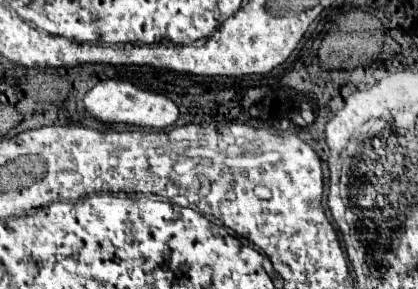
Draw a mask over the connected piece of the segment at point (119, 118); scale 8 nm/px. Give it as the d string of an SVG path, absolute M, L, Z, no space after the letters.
M104 80L98 82L84 98L86 112L102 122L124 122L144 128L166 128L172 126L180 114L178 106L164 94L156 94L150 90L142 90L126 80Z

